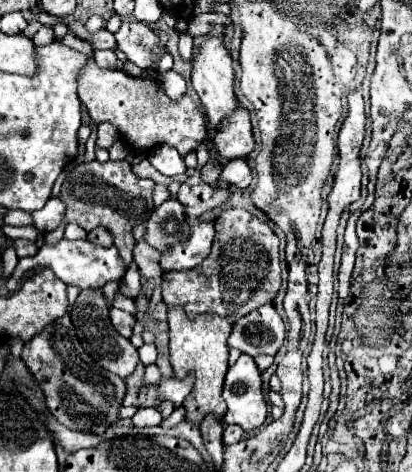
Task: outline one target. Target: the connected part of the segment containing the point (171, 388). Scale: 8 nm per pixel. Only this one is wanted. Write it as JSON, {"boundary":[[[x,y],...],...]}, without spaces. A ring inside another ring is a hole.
{"boundary":[[[188,373],[182,379],[176,379],[174,375],[170,375],[170,377],[162,377],[160,379],[158,395],[164,401],[170,401],[174,405],[174,409],[178,409],[182,405],[182,401],[190,395],[192,387],[194,387],[194,375],[192,373]]]}

